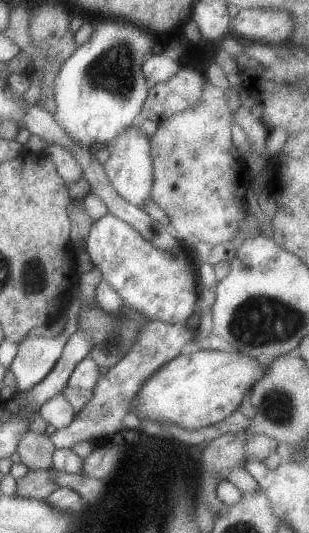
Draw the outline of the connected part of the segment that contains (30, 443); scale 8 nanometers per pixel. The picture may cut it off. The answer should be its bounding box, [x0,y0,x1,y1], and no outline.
[16,429,55,470]

